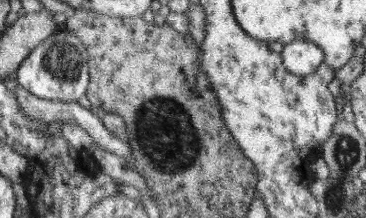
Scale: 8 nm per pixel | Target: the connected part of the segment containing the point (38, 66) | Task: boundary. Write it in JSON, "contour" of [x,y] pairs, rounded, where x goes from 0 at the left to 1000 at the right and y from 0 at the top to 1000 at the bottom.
{"contour":[[[137,161],[60,280],[49,390],[109,454],[213,468],[238,427],[243,385],[243,248],[235,211],[202,161]]]}

